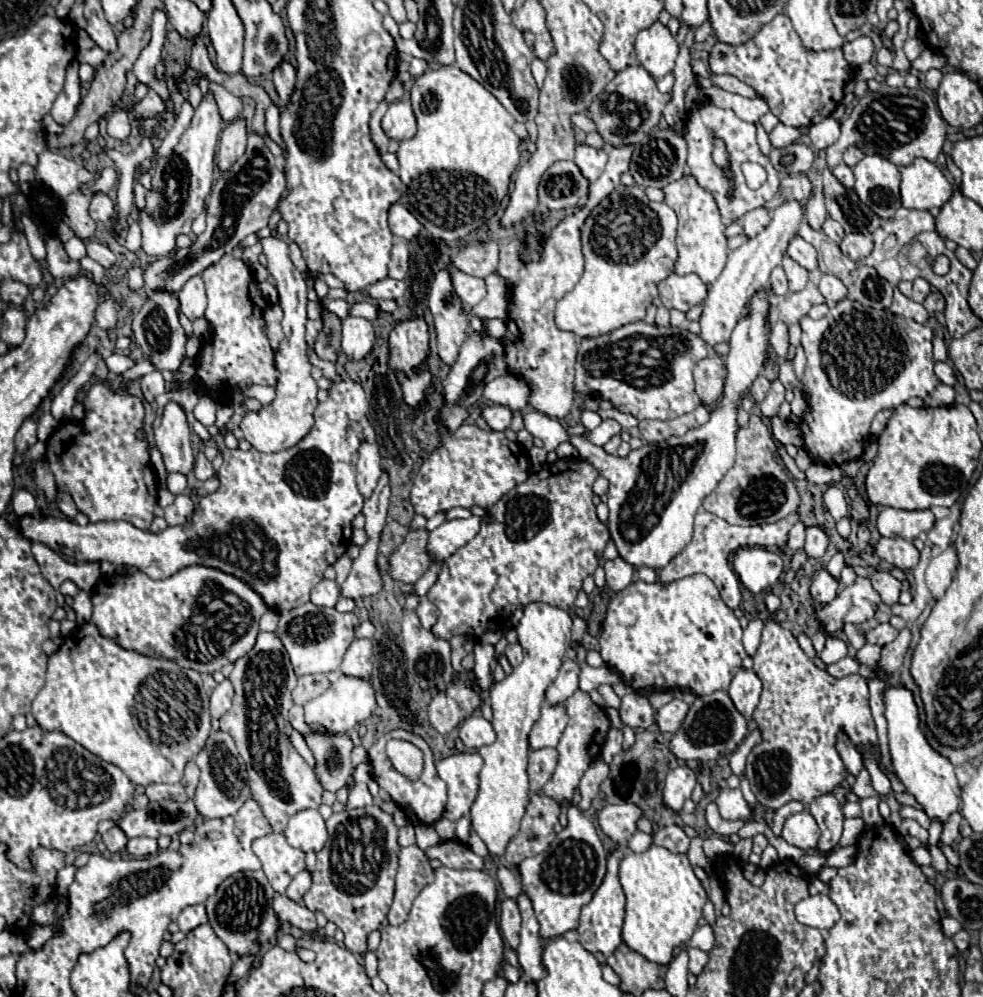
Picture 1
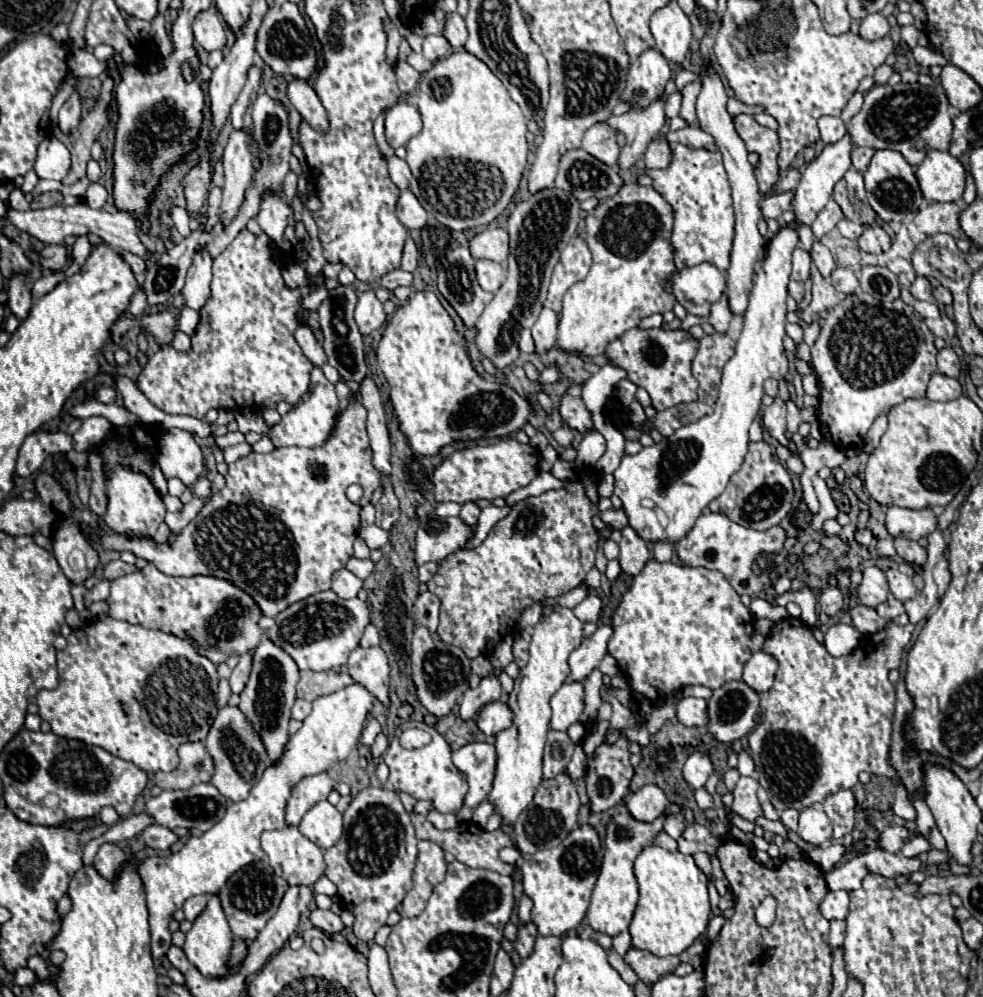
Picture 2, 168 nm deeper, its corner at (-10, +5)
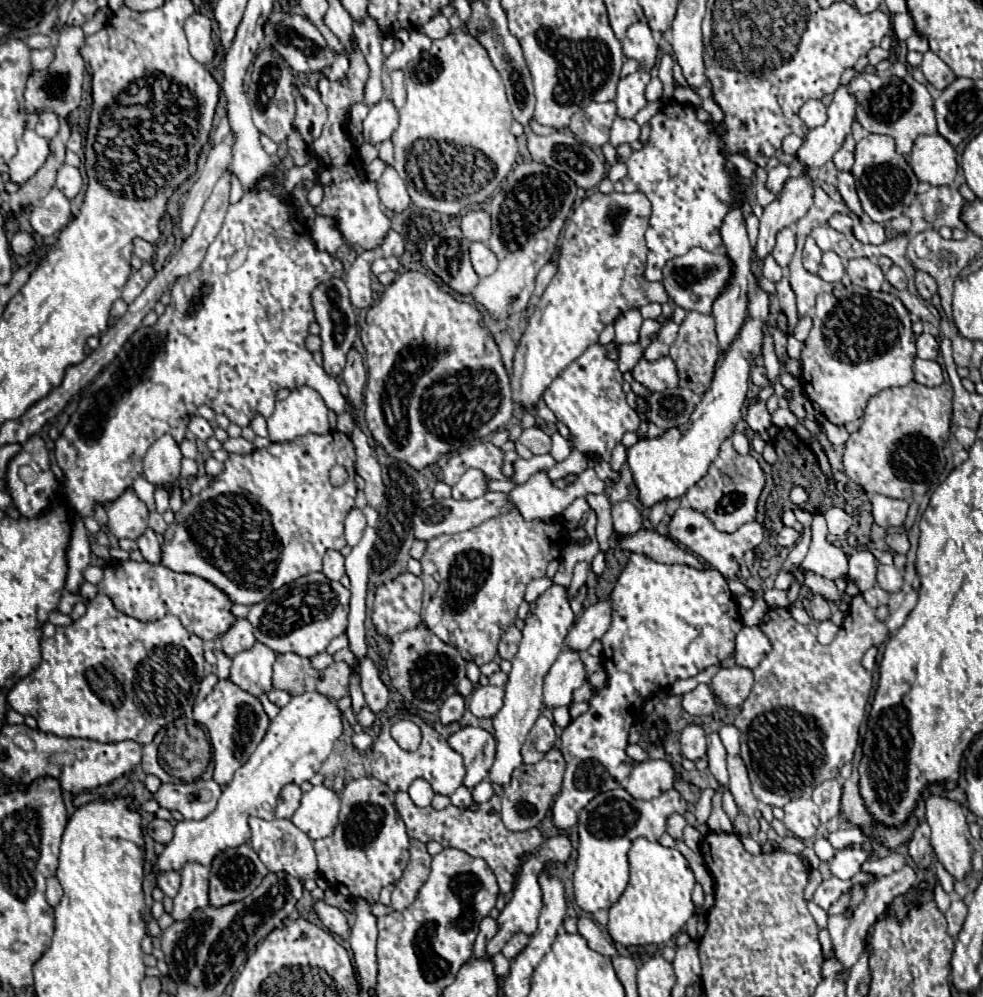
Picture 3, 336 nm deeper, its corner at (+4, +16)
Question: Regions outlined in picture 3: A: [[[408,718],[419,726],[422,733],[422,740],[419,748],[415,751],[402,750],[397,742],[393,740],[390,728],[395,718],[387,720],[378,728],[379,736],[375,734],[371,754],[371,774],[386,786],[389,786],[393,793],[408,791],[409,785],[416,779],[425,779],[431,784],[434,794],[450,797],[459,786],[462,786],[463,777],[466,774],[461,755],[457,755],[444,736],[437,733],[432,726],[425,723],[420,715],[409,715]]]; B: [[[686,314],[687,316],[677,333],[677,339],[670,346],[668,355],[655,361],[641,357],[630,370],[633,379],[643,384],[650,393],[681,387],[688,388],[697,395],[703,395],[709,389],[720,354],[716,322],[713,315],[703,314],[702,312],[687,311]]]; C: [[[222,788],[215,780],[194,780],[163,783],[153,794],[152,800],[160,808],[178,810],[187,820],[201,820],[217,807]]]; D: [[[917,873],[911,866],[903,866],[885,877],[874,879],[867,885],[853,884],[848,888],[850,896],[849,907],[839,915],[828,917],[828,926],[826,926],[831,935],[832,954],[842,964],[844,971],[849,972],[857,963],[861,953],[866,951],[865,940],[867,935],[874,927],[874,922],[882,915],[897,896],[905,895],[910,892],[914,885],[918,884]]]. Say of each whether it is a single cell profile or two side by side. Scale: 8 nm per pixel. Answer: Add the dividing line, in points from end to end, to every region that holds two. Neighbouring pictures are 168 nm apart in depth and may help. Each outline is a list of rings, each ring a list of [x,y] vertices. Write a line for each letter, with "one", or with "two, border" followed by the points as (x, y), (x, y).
A: one
B: two, border (668, 355), (676, 365), (678, 386)
C: one
D: two, border (866, 885), (864, 897), (852, 913), (848, 916), (842, 913)

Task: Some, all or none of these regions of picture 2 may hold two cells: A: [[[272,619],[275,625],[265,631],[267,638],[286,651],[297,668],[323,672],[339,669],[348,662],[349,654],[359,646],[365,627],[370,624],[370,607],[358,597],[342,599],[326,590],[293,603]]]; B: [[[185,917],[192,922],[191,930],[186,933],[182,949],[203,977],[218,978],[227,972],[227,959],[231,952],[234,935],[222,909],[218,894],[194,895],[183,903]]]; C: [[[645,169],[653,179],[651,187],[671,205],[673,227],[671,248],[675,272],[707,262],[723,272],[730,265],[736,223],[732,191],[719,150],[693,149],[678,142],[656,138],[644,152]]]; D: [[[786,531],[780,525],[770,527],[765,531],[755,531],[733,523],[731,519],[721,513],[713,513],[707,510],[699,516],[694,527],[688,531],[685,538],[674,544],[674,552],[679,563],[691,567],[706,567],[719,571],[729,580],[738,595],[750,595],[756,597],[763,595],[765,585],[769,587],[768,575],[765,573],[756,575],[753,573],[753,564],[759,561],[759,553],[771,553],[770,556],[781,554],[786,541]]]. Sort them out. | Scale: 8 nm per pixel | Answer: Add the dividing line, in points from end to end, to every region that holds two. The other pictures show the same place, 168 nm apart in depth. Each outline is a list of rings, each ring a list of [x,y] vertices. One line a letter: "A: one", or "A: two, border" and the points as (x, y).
A: one
B: two, border (209, 895), (204, 908), (192, 922)
C: two, border (670, 142), (671, 156), (669, 164), (661, 169), (645, 169)
D: one

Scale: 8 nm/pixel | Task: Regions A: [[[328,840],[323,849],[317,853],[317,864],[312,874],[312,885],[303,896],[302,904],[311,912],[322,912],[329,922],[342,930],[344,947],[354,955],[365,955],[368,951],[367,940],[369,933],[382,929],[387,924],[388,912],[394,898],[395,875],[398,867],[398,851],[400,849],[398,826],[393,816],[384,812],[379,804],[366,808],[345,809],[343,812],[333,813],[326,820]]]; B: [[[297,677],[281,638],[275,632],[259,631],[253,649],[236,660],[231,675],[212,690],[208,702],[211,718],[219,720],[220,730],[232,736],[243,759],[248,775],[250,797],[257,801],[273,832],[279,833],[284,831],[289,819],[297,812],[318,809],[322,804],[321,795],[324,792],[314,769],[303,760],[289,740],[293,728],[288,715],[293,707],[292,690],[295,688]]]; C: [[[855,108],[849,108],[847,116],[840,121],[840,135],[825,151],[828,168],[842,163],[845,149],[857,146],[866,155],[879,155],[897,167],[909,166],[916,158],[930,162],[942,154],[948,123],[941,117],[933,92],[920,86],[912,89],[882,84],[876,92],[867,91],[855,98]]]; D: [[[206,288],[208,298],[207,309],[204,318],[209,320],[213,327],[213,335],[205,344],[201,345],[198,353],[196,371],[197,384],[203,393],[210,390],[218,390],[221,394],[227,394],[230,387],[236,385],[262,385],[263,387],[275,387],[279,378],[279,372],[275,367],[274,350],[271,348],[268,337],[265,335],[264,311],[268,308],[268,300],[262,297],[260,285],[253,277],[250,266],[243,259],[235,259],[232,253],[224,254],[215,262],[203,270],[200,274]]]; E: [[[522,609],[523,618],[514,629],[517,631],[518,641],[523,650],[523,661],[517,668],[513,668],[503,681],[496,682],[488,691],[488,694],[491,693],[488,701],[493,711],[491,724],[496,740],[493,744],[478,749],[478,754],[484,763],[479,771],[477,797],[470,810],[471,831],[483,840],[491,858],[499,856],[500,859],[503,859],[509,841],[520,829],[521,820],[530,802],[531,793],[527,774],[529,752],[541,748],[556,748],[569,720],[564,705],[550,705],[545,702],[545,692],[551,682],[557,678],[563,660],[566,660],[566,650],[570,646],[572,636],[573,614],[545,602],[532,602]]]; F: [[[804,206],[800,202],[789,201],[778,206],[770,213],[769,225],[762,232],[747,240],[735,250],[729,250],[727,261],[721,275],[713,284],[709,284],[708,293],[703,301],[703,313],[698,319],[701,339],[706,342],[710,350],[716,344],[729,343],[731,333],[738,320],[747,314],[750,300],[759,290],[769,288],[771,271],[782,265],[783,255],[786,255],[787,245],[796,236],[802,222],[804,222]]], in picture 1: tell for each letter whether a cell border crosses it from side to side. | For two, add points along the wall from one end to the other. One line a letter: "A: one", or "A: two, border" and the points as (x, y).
A: one
B: two, border (228, 678), (232, 685), (233, 697), (230, 707), (220, 720)
C: one
D: one
E: two, border (545, 702), (527, 737), (527, 745), (530, 750)
F: one

